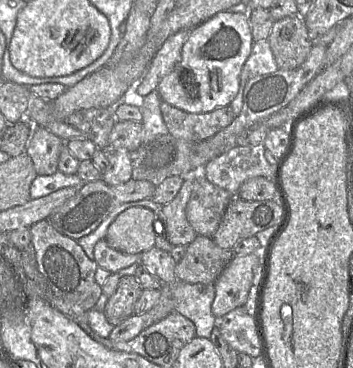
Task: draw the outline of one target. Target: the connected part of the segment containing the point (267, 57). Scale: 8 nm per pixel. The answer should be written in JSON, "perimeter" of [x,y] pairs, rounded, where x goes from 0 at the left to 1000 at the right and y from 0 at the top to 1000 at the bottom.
{"perimeter":[[[734,109],[717,117],[711,147],[691,171],[677,207],[677,242],[652,291],[666,315],[674,315],[688,288],[688,253],[700,220],[711,209],[754,204],[788,188],[759,109]]]}

